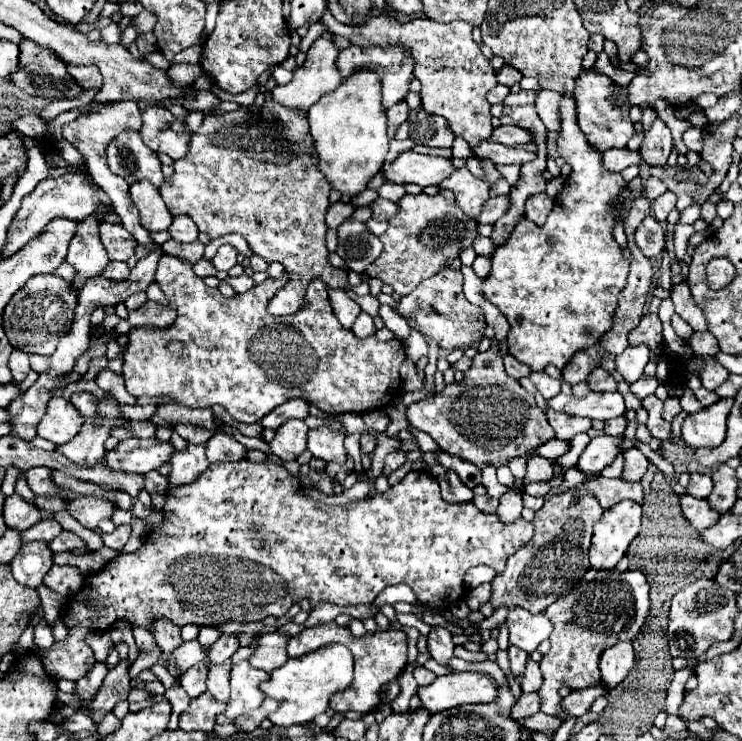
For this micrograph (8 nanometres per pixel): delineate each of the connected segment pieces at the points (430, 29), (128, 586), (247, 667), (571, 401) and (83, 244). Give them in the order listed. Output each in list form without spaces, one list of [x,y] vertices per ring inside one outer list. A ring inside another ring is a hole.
[[[326,9],[323,22],[329,26],[333,34],[347,38],[353,46],[371,48],[371,46],[391,46],[399,44],[413,56],[413,74],[421,82],[421,106],[429,114],[439,114],[447,118],[455,136],[465,138],[469,144],[477,144],[491,136],[493,130],[493,116],[491,104],[487,102],[487,92],[495,88],[497,72],[493,70],[489,58],[483,56],[479,46],[473,42],[471,30],[473,26],[461,20],[443,24],[435,20],[411,20],[411,22],[397,22],[389,16],[369,18],[361,26],[339,24],[333,14]]]
[[[241,460],[241,462],[227,462],[227,464],[211,464],[193,484],[187,486],[179,486],[179,488],[169,488],[167,490],[167,504],[165,504],[165,522],[161,530],[155,530],[147,536],[147,540],[143,542],[143,546],[135,552],[135,554],[119,554],[117,558],[113,558],[111,562],[107,562],[107,566],[103,566],[103,570],[91,574],[85,578],[85,586],[79,594],[75,594],[67,606],[67,612],[63,616],[63,622],[69,626],[69,638],[67,642],[55,642],[55,646],[51,650],[41,650],[37,646],[33,646],[35,654],[41,656],[47,672],[55,678],[67,678],[67,680],[79,680],[95,662],[91,648],[87,648],[85,644],[85,636],[91,630],[109,630],[117,620],[127,620],[133,626],[143,626],[143,628],[151,628],[151,620],[159,618],[159,616],[167,616],[169,620],[173,620],[177,626],[187,626],[187,624],[195,624],[195,626],[215,626],[215,624],[223,624],[223,622],[261,622],[267,616],[275,616],[281,618],[287,614],[289,606],[297,604],[303,598],[309,598],[311,604],[315,602],[333,602],[337,606],[359,606],[359,604],[373,604],[373,600],[379,596],[379,592],[387,586],[393,584],[401,584],[405,582],[407,586],[411,586],[411,590],[417,596],[417,602],[425,604],[425,606],[435,606],[439,610],[445,610],[449,606],[453,606],[455,602],[463,600],[467,588],[463,582],[463,576],[469,568],[479,566],[479,564],[487,564],[493,570],[500,574],[506,567],[507,558],[511,554],[515,554],[521,546],[525,546],[533,536],[533,524],[517,518],[517,522],[513,524],[505,524],[499,522],[499,516],[495,514],[483,514],[479,512],[471,502],[463,502],[463,504],[453,504],[453,502],[445,502],[441,498],[441,488],[435,476],[431,476],[429,472],[407,472],[407,476],[397,482],[395,486],[391,486],[387,492],[375,492],[365,500],[359,502],[351,502],[347,506],[329,506],[323,504],[319,500],[313,500],[305,488],[299,476],[289,474],[285,468],[281,466],[273,466],[273,462],[265,462],[265,464],[253,464],[251,460]]]
[[[247,660],[233,666],[233,670],[231,670],[231,698],[227,702],[227,710],[223,714],[219,714],[219,718],[215,722],[229,724],[237,716],[259,708],[261,702],[265,700],[265,694],[259,686],[261,686],[261,682],[267,682],[267,678],[269,676],[263,670],[253,668]]]
[[[589,392],[585,396],[575,394],[557,394],[547,402],[549,408],[571,414],[587,416],[595,420],[611,420],[625,414],[625,402],[619,392]]]
[[[99,206],[89,218],[79,222],[79,230],[77,230],[75,238],[71,240],[65,260],[71,266],[75,266],[75,270],[77,270],[77,278],[73,280],[75,288],[81,288],[85,284],[85,280],[89,280],[93,276],[101,276],[103,268],[109,262],[107,252],[99,238],[99,226],[103,222],[103,216],[107,216],[107,214],[109,214],[109,210],[105,206]]]

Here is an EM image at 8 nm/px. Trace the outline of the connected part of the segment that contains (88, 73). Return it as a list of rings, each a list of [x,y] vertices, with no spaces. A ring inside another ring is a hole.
[[[67,66],[67,72],[79,82],[81,88],[101,86],[101,74],[97,66]]]

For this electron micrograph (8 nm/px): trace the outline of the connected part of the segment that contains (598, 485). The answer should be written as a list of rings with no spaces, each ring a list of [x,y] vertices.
[[[595,478],[587,480],[579,486],[575,486],[579,494],[593,494],[601,508],[611,508],[623,500],[633,500],[641,504],[643,500],[643,490],[639,482],[623,482],[621,478]]]

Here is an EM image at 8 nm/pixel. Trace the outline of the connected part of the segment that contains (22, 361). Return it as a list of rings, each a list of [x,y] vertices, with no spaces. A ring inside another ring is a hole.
[[[13,350],[11,352],[11,358],[9,358],[9,368],[11,368],[11,374],[13,374],[13,380],[15,382],[21,382],[27,374],[29,374],[29,356],[21,350]]]

